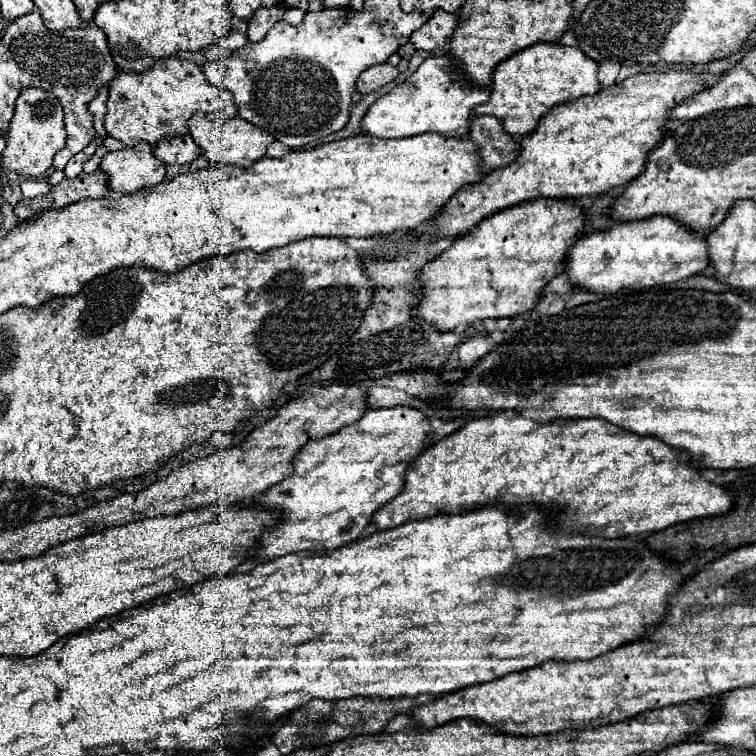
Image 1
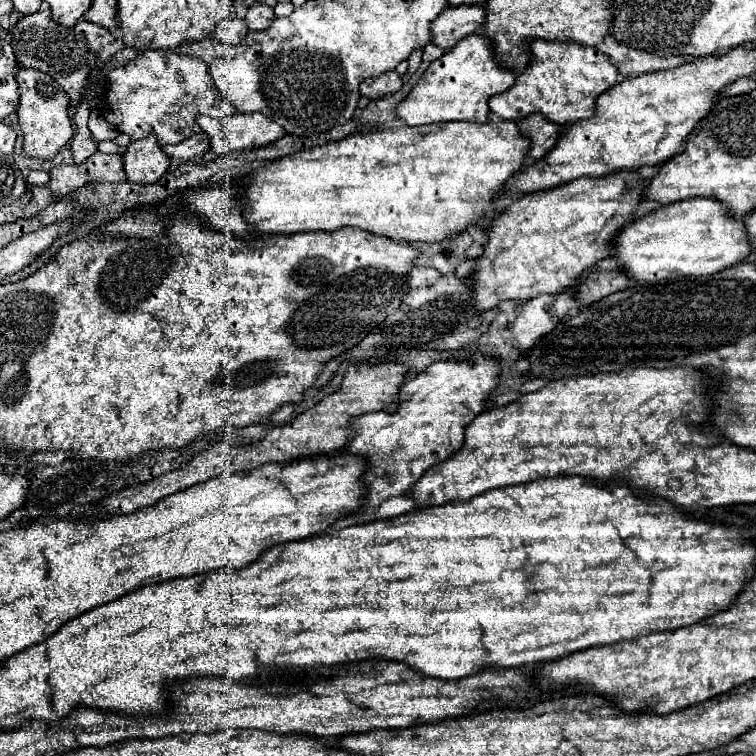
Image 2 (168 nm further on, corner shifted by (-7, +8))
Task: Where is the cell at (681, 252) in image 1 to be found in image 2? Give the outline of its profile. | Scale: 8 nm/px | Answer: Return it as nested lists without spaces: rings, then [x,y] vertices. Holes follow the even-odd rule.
[[[691,198],[657,208],[653,214],[623,228],[613,240],[613,248],[615,258],[623,262],[625,274],[633,280],[645,282],[717,274],[743,262],[753,252],[745,222],[731,220],[727,208],[711,198]]]

